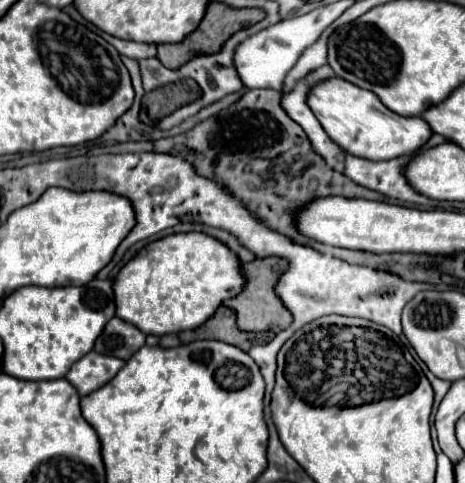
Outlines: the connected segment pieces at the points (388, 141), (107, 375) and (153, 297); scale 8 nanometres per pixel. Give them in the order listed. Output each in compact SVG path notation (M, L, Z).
M339 76L315 84L309 90L307 104L329 138L337 142L345 152L359 158L389 160L407 156L419 150L431 136L431 128L427 126L427 122L423 122L421 116L399 116L385 108L373 92L357 88L355 84L349 84Z
M89 352L81 360L77 360L71 370L67 372L67 380L77 388L79 396L87 396L89 392L101 388L107 384L125 364L125 360L113 358L113 356L103 356L97 352Z
M203 232L171 234L139 250L113 282L115 316L133 324L145 334L165 336L201 326L223 300L243 288L243 274L237 256L219 240Z

